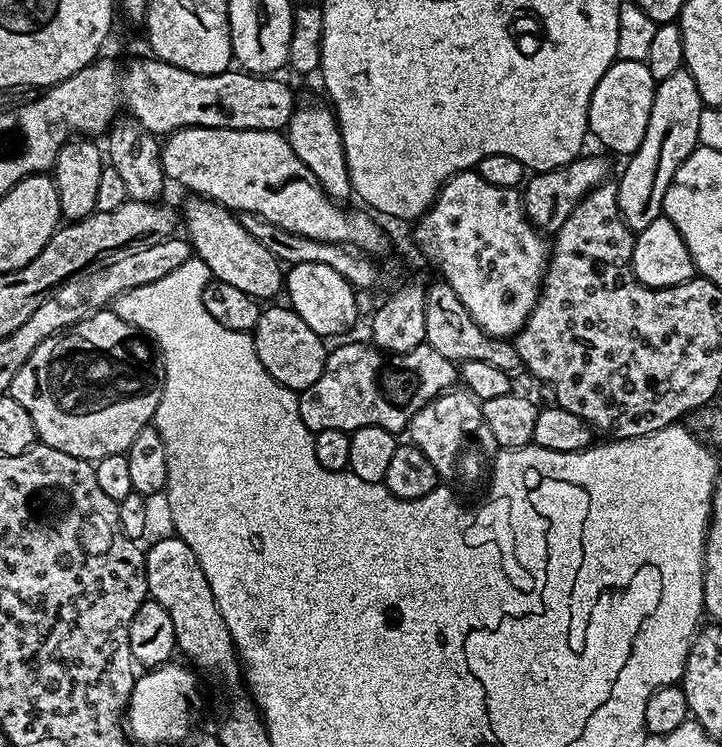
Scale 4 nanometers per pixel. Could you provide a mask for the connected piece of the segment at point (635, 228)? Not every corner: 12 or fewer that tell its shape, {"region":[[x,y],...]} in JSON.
{"region":[[687,68],[659,81],[642,146],[616,184],[634,234],[700,144],[706,105]]}

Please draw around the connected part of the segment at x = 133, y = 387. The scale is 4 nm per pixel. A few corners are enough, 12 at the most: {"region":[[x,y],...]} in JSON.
{"region":[[96,310],[10,395],[39,443],[95,462],[155,421],[163,367]]}

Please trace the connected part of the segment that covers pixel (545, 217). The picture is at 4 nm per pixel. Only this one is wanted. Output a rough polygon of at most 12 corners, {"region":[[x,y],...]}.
{"region":[[581,154],[527,177],[524,212],[556,233],[609,179],[609,157]]}

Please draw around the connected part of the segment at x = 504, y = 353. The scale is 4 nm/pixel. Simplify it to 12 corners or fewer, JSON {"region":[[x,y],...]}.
{"region":[[449,284],[426,288],[426,343],[512,374],[515,343],[488,336]]}

